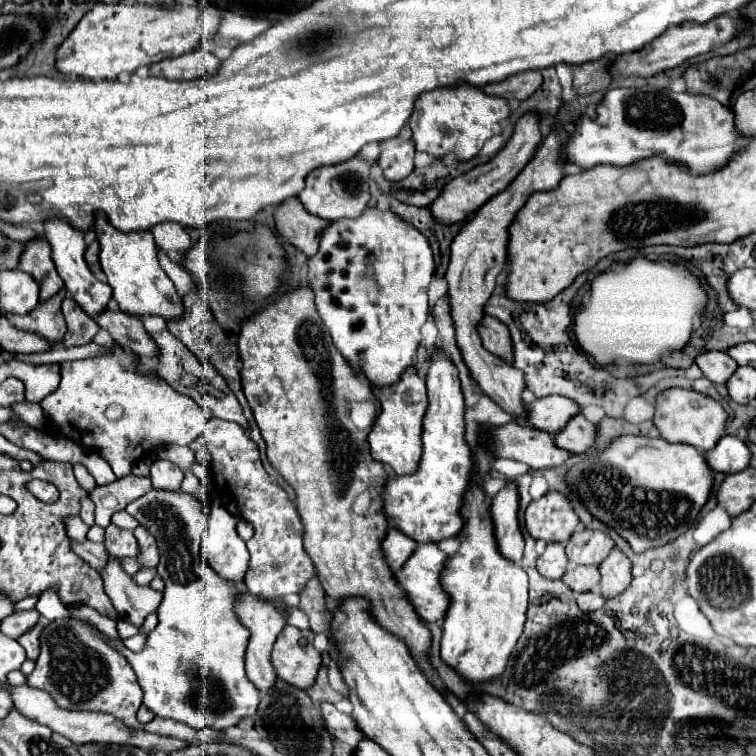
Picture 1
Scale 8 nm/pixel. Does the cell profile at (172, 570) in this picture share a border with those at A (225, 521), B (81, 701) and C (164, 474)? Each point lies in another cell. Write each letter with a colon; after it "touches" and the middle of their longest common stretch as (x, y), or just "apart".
A: touches (204, 561)
B: touches (126, 662)
C: touches (165, 490)

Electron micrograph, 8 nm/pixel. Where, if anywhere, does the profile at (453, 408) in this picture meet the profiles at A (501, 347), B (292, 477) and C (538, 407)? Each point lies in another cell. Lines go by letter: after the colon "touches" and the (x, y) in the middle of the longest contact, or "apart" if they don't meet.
A: apart
B: touches (383, 501)
C: apart

